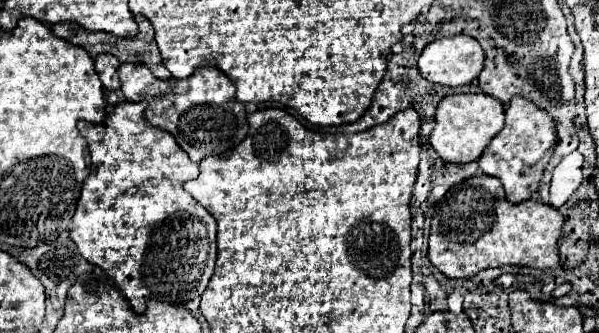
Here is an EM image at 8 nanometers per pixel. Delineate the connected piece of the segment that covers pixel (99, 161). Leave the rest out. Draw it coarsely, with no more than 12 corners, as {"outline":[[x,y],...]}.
{"outline":[[145,101],[77,123],[69,229],[135,313],[201,297],[213,215]]}

